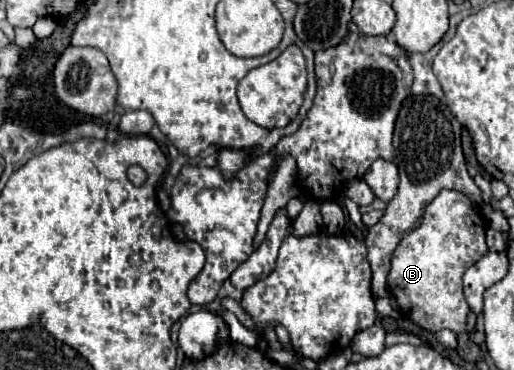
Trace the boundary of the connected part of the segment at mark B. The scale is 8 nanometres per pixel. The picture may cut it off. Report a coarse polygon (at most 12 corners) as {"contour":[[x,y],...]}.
{"contour":[[441,190],[391,258],[421,328],[463,332],[463,272],[487,254],[473,202]]}

